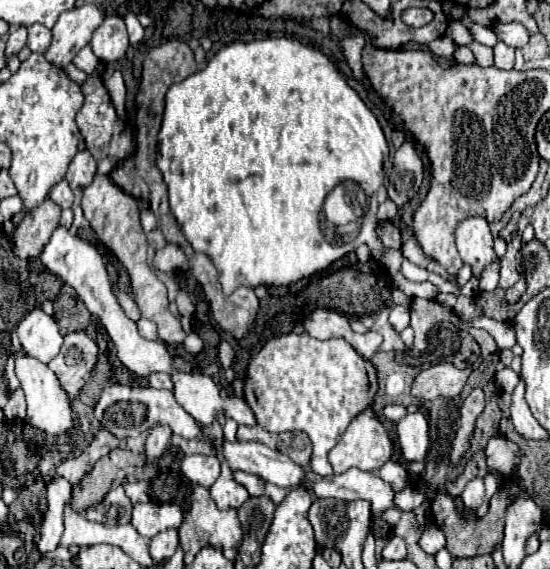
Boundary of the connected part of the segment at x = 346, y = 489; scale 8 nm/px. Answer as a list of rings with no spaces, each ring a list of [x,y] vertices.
[[[349,469],[341,475],[323,477],[317,483],[309,483],[309,487],[315,489],[317,497],[369,501],[373,515],[381,515],[383,511],[395,507],[393,499],[397,495],[397,491],[389,483],[385,483],[377,473],[367,473],[361,469]]]

